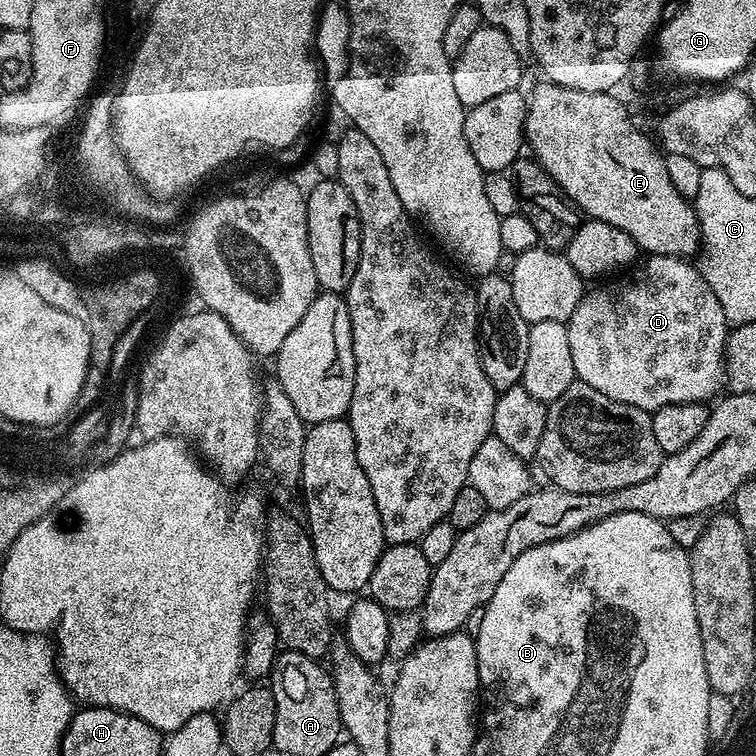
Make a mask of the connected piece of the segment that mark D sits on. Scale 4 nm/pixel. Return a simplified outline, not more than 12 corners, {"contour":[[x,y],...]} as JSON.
{"contour":[[648,256],[567,321],[577,381],[649,414],[719,397],[730,325]]}

